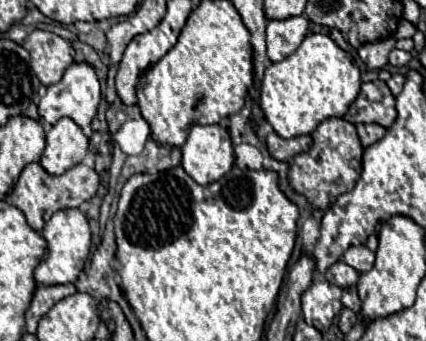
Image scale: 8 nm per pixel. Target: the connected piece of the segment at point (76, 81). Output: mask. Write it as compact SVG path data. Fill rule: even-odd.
M74 63L66 69L64 77L50 85L46 95L40 99L38 103L38 113L42 115L44 121L48 121L50 125L54 125L58 119L62 117L70 117L74 119L80 127L86 127L90 125L90 121L94 119L96 111L98 111L98 103L100 103L100 83L98 83L98 77L96 77L96 71L90 63Z

